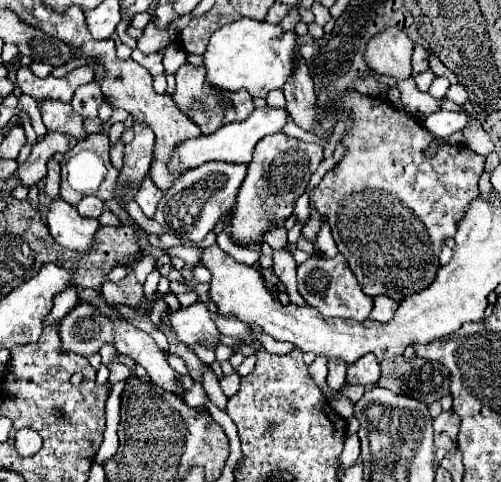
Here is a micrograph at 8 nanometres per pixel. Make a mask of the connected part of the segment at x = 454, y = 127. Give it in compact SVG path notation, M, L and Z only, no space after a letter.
M438 111L424 119L426 129L436 137L450 137L452 133L460 131L466 125L464 113L452 113L452 111Z

